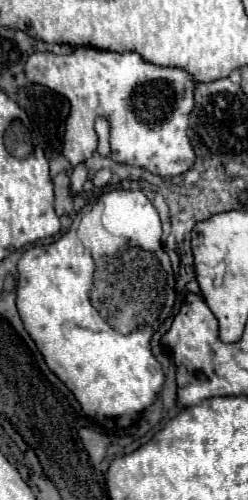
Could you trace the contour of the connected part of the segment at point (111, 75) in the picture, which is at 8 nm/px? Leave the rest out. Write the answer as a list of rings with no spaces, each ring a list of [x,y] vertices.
[[[77,47],[71,55],[55,55],[55,53],[33,53],[25,63],[25,75],[29,81],[49,87],[61,95],[65,95],[71,103],[71,113],[65,129],[65,145],[63,155],[71,165],[79,165],[95,153],[95,117],[105,117],[111,127],[111,143],[113,143],[113,159],[127,165],[145,167],[147,171],[173,177],[189,171],[195,161],[193,147],[187,139],[189,111],[193,109],[193,79],[183,69],[157,67],[143,61],[137,53],[113,53],[101,51],[93,47]]]

